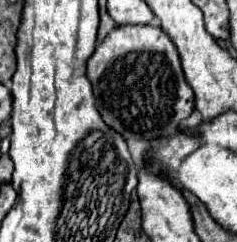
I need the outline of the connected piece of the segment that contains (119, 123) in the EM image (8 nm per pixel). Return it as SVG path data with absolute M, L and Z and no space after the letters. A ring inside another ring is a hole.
M151 24L145 26L117 26L113 28L105 40L95 48L93 56L87 60L87 76L93 84L93 94L97 100L97 110L107 126L119 132L125 140L129 138L143 138L151 140L157 136L167 138L175 136L183 120L187 120L195 108L193 90L185 82L177 48L169 40L169 36Z

